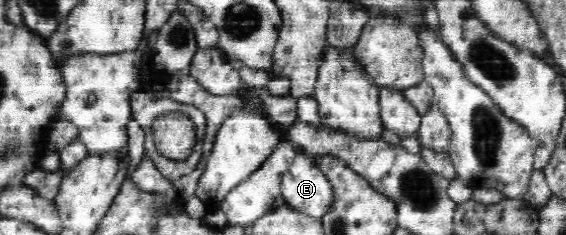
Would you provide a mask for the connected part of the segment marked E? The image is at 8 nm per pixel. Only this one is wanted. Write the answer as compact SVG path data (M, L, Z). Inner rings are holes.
M293 144L297 152L293 157L294 161L290 163L288 170L282 175L280 196L284 198L285 205L289 208L315 218L321 218L334 199L332 185L319 167L315 165L315 158L301 149L300 145Z

